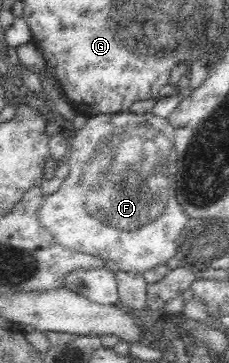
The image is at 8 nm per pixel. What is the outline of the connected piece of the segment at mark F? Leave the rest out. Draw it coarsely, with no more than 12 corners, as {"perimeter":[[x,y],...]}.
{"perimeter":[[100,114],[38,209],[63,247],[142,274],[190,221],[175,130]]}

